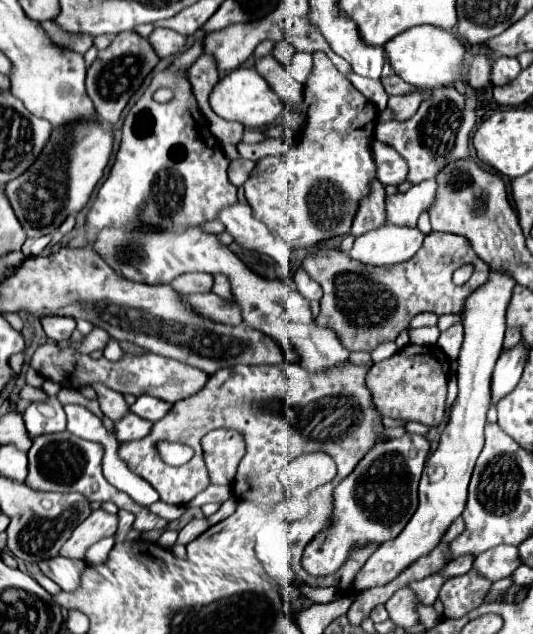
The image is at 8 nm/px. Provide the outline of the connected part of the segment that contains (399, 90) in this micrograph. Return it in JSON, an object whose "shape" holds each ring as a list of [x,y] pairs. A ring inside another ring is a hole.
{"shape":[[[391,75],[391,77],[383,79],[383,85],[385,85],[385,91],[387,91],[389,95],[405,95],[405,93],[409,93],[409,91],[415,89],[415,87],[407,85],[405,81],[397,79],[397,75]]]}

